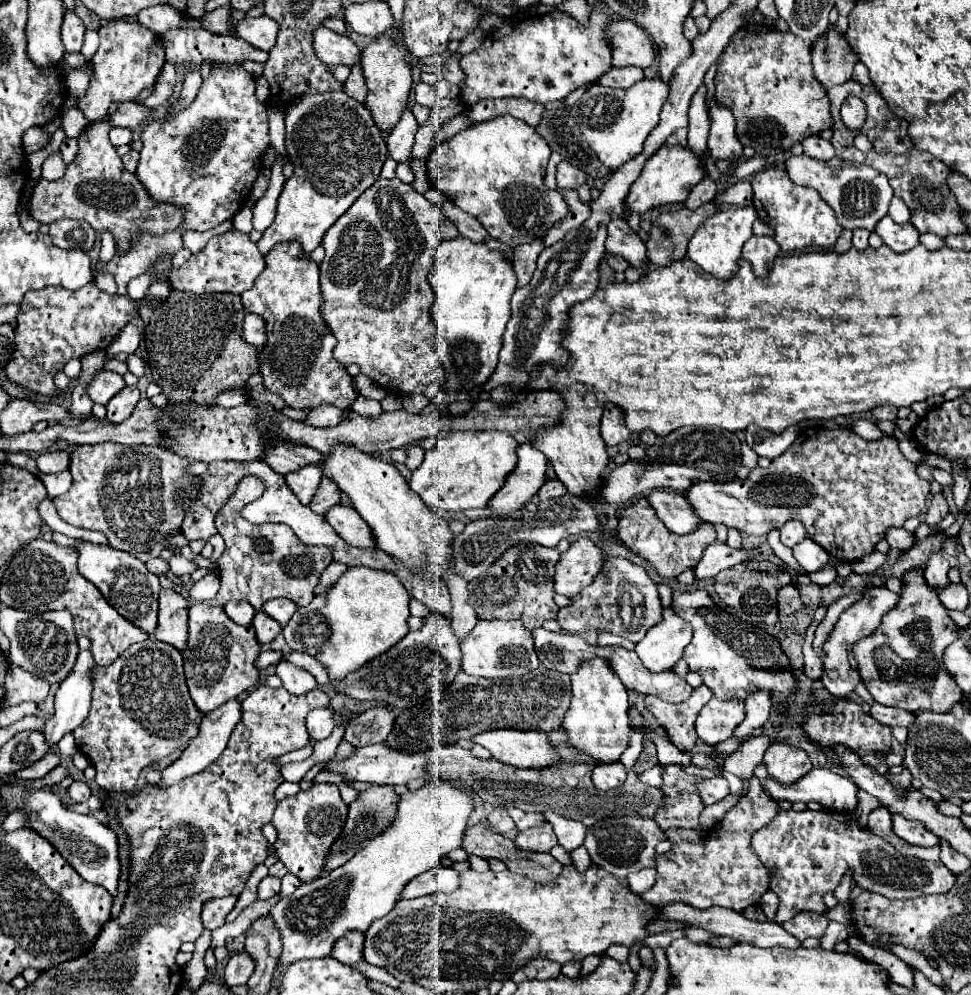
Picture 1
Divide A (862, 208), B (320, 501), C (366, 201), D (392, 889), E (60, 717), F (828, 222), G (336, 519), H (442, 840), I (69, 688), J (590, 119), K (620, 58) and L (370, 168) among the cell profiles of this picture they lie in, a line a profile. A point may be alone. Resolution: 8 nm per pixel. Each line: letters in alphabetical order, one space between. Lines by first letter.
A
B
C
D H
E I
F
G
J
K
L

